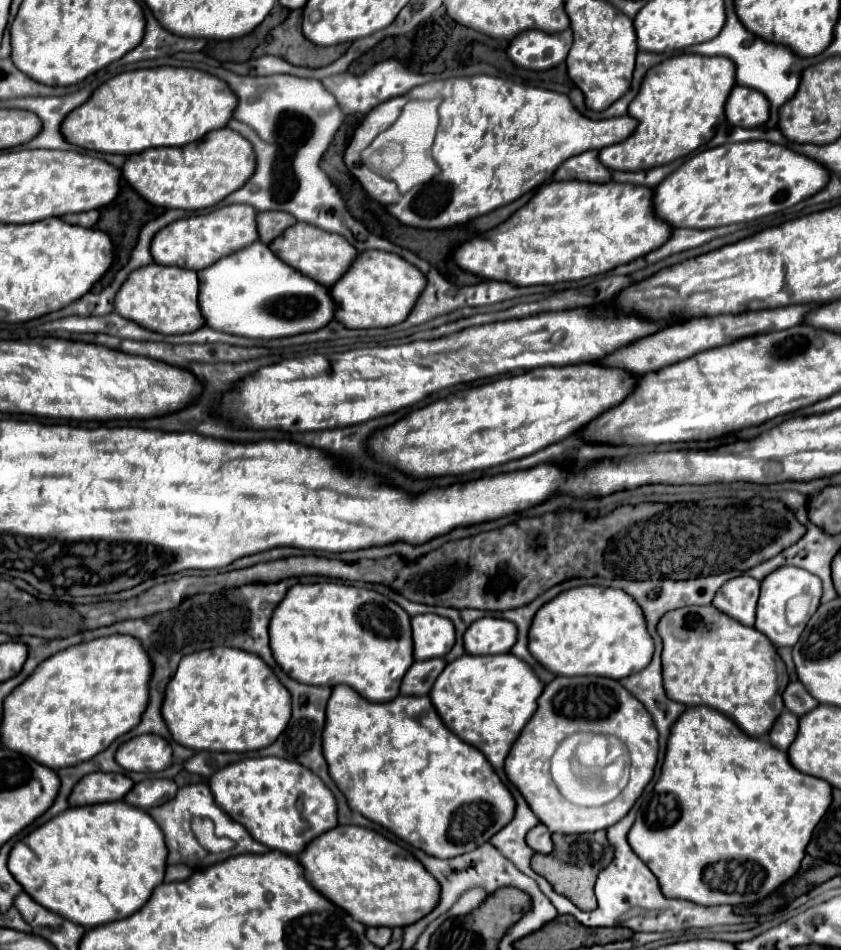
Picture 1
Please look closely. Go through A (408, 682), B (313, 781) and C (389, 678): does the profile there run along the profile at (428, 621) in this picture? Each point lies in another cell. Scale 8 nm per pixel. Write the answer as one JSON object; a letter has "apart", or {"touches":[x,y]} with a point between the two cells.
{"A":{"touches":[430,658]},"B":"apart","C":{"touches":[412,638]}}

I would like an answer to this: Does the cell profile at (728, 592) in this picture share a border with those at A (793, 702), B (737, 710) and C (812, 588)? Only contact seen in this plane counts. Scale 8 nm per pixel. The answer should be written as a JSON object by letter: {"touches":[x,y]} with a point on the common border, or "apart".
{"A":"apart","B":{"touches":[731,616]},"C":{"touches":[756,603]}}

